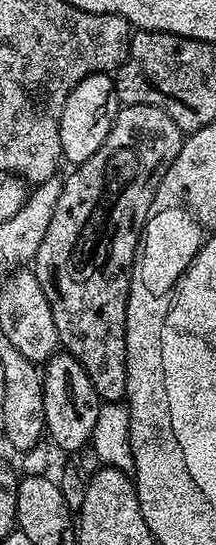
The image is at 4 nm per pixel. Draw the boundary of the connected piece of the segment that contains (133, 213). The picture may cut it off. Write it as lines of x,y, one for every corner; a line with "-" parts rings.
130,104
121,107
116,113
116,121
102,146
86,162
71,169
69,176
63,177
62,194
58,194
58,206
54,206
54,218
50,218
50,227
46,229
46,238
42,238
42,246
38,246
38,254
34,261
34,271
42,290
46,294
46,302
50,302
50,310
54,314
54,326
58,326
61,345
86,370
94,390
104,402
120,402
126,394
126,302
128,301
128,287
132,277
132,265
136,263
136,253
140,246
140,237
144,231
144,224
148,220
148,211
154,202
154,194
166,174
166,170
178,158
178,150
182,150
185,133
168,115
149,104

